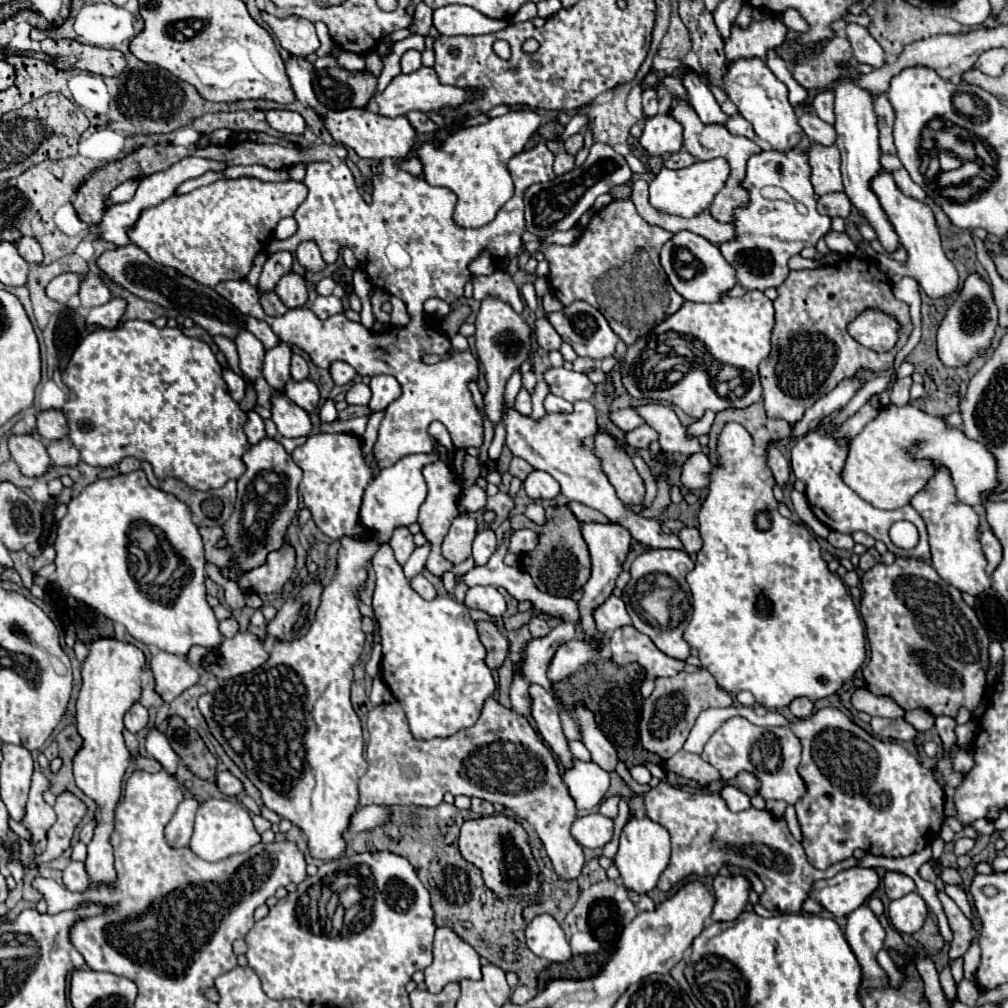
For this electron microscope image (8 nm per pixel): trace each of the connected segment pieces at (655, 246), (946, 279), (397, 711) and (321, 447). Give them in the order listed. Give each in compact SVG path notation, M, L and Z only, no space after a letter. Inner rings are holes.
M616 186L610 192L610 196L612 196L612 202L604 210L600 210L592 216L590 224L582 230L580 238L574 244L570 244L570 246L540 244L540 248L538 248L538 252L544 254L544 258L550 266L550 274L548 274L550 288L564 306L572 304L574 300L586 300L588 304L598 308L598 300L594 294L594 282L610 268L622 266L624 262L632 260L636 250L646 250L654 268L660 272L662 280L666 280L658 254L660 254L660 248L664 246L664 242L672 238L672 234L660 226L648 224L636 212L636 208L630 200L630 186Z
M882 170L872 180L872 190L880 198L880 204L882 204L884 212L888 214L890 222L894 224L894 230L900 236L900 242L902 242L902 246L906 248L906 254L908 254L906 262L898 262L887 257L887 255L877 254L874 259L882 272L894 284L900 282L904 276L912 276L918 282L918 286L934 300L936 298L948 298L954 292L958 292L958 272L956 272L956 266L946 258L946 254L942 250L942 242L940 242L940 234L938 234L936 220L932 216L932 210L926 204L904 196L898 190L898 186L894 184L892 174L886 172L886 170Z
M488 698L484 704L484 710L478 718L478 722L462 730L450 738L434 738L434 740L414 740L408 722L404 716L404 710L398 702L392 704L380 704L376 706L368 716L368 748L366 748L366 760L368 770L360 778L360 804L370 806L392 806L392 804L404 804L404 806L438 806L446 792L458 796L472 796L482 798L492 804L502 804L504 808L510 808L514 814L524 818L540 836L548 858L552 860L554 872L560 880L576 880L582 874L582 868L586 864L582 848L576 844L576 840L570 834L572 822L576 820L576 804L572 796L568 794L566 784L560 776L560 766L554 758L554 754L548 750L548 746L542 742L542 738L532 730L526 718L516 714L514 710L504 708L494 698Z
M352 434L310 436L306 444L292 452L292 460L302 468L300 494L320 532L334 540L342 538L344 534L362 536L364 530L358 524L358 512L364 488L372 480L372 470L362 456L360 440Z

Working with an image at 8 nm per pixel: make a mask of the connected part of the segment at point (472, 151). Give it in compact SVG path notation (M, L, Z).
M510 110L504 116L490 118L486 124L456 130L442 146L426 142L418 146L416 156L424 166L424 178L432 186L450 188L458 196L454 220L464 228L480 228L492 222L498 210L512 198L514 184L506 170L512 156L524 150L530 136L540 128L542 118L532 110Z

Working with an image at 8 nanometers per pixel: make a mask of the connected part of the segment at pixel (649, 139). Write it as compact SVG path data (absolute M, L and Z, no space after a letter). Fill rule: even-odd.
M670 112L646 120L640 144L650 156L674 154L682 148L682 126L672 118Z

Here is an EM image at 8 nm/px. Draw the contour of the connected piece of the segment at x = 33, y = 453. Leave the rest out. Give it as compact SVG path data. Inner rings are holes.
M30 434L10 436L8 438L12 460L18 464L20 472L28 478L40 478L52 466L48 450L42 440L36 440Z

